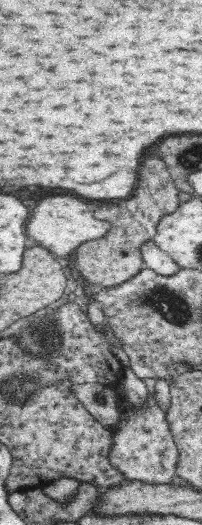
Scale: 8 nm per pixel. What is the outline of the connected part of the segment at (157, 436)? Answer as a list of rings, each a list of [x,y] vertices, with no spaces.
[[[149,395],[149,406],[141,407],[139,412],[129,410],[123,402],[120,404],[124,417],[121,426],[113,437],[111,448],[111,465],[131,481],[141,481],[151,484],[170,484],[176,476],[175,465],[179,461],[179,452],[166,413],[162,410],[153,395]]]

